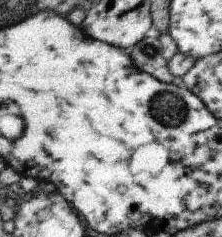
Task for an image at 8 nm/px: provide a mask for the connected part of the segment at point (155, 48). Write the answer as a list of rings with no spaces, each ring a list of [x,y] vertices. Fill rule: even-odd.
[[[151,34],[144,37],[144,40],[130,51],[130,57],[134,59],[134,65],[140,71],[144,71],[166,84],[174,81],[174,75],[168,69],[169,60],[162,55],[162,43],[157,35]]]

